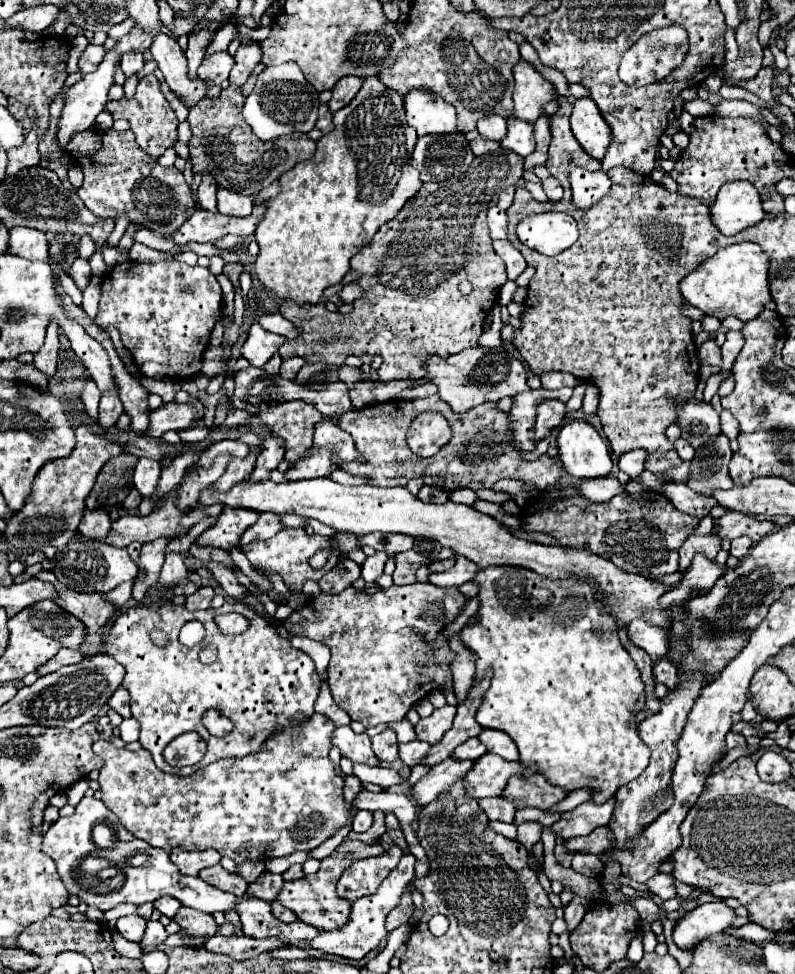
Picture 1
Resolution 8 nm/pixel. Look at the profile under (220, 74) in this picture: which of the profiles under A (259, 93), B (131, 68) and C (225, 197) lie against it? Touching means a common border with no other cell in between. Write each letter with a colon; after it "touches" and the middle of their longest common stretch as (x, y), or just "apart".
A: apart
B: apart
C: apart

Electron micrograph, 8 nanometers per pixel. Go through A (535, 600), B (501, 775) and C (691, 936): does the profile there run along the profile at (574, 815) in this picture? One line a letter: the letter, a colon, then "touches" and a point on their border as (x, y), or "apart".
A: touches (601, 803)
B: apart
C: apart

